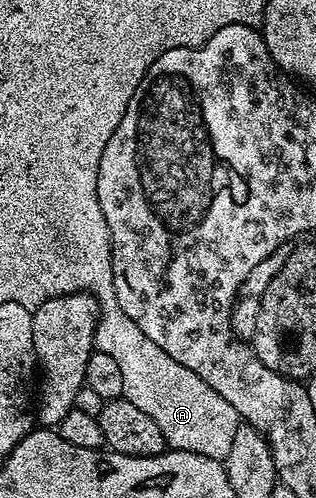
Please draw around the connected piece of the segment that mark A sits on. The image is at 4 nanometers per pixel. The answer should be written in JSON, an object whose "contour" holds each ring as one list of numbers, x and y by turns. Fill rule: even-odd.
{"contour":[[116,315,115,323,100,322,97,331,100,336,107,335,105,349,121,365,122,398,153,419,168,448,222,460,235,433,229,401,201,381,197,373,169,357,167,350,158,347,130,317]]}

